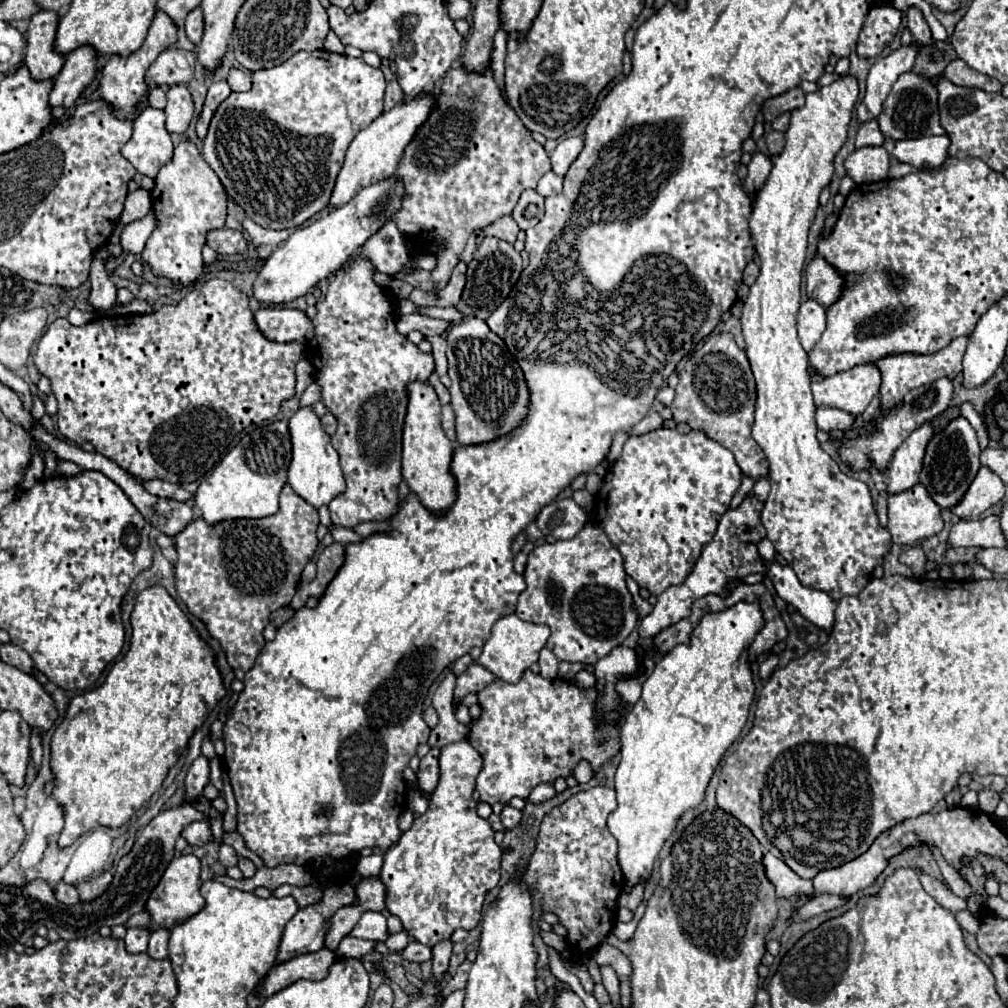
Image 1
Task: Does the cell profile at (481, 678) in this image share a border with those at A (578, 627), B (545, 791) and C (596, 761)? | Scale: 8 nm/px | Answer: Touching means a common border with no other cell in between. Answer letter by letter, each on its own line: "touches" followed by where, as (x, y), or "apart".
A: apart
B: apart
C: touches (486, 686)

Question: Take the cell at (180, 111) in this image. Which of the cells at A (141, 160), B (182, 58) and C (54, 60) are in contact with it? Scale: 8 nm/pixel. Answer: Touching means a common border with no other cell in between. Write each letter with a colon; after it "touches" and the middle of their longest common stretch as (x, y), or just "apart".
A: touches (165, 124)
B: touches (178, 83)
C: apart

